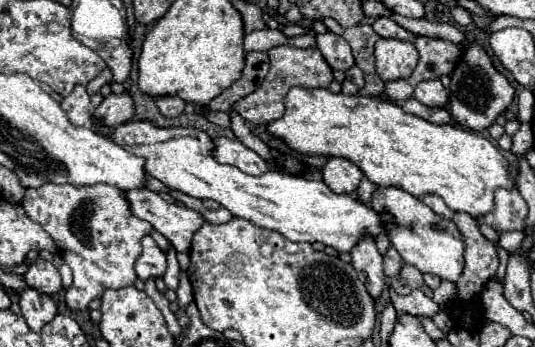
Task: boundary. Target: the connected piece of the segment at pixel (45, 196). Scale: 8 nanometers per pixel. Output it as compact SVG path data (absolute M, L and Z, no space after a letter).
M46 182L40 188L28 188L22 200L26 214L38 222L56 242L62 258L72 268L74 282L66 290L66 304L72 310L84 310L108 288L124 288L136 282L134 262L140 256L140 238L152 232L152 224L136 218L128 206L126 192L108 186L72 186Z

